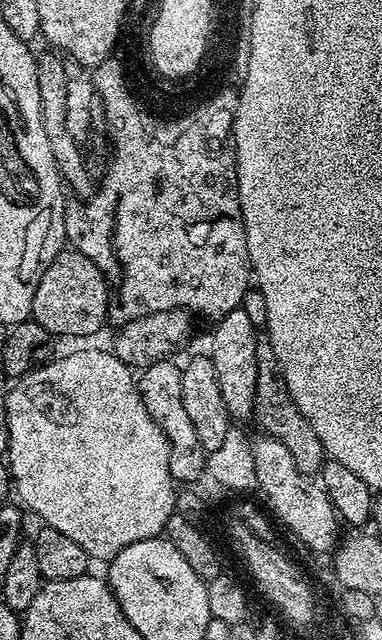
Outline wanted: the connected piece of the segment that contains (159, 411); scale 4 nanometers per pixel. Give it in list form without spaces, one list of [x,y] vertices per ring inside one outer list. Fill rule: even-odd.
[[[145,368],[140,371],[137,391],[141,393],[143,404],[155,420],[158,428],[164,432],[169,441],[169,467],[174,483],[196,483],[206,469],[207,451],[199,444],[199,436],[195,436],[195,427],[183,408],[181,399],[181,371],[161,370],[165,368]]]

